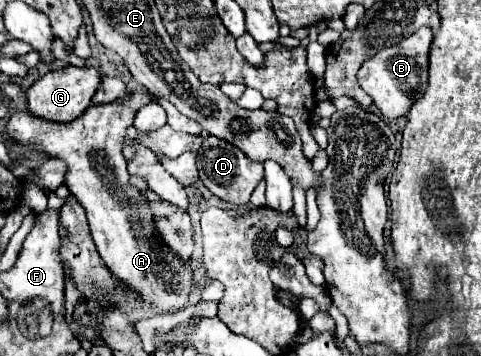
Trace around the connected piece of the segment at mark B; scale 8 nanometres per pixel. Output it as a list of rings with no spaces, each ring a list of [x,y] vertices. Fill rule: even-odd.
[[[423,26],[421,30],[417,30],[417,34],[407,36],[397,46],[379,50],[373,58],[365,60],[363,66],[359,68],[357,78],[359,78],[361,88],[373,98],[375,106],[381,110],[381,114],[387,120],[405,116],[409,112],[411,104],[425,92],[431,42],[433,42],[433,32],[427,26]]]

